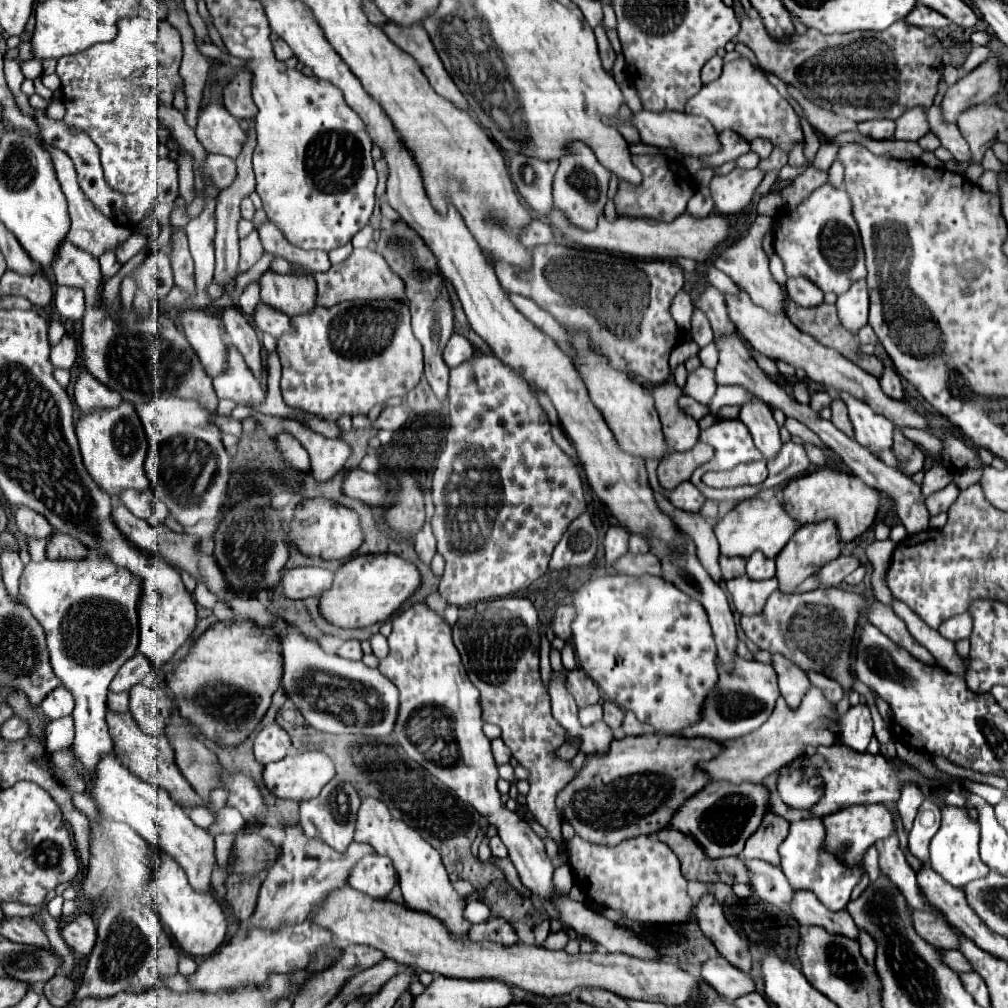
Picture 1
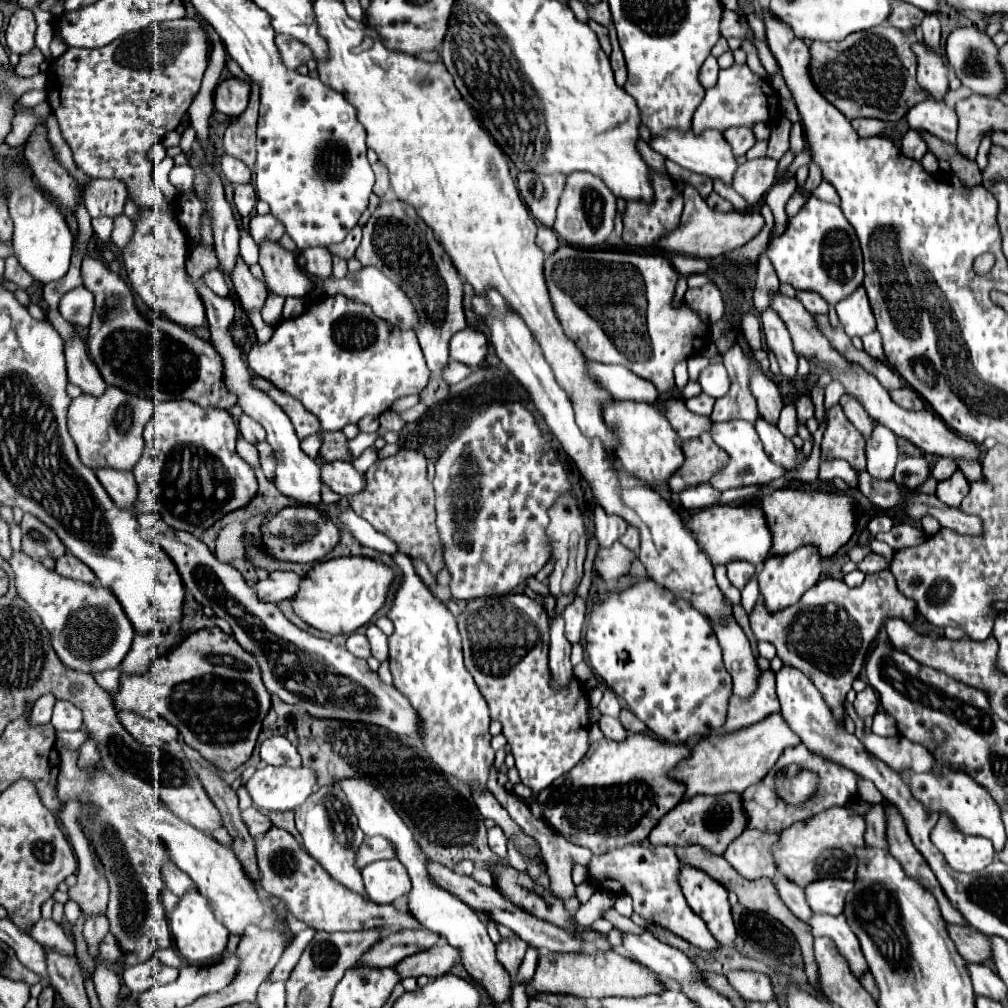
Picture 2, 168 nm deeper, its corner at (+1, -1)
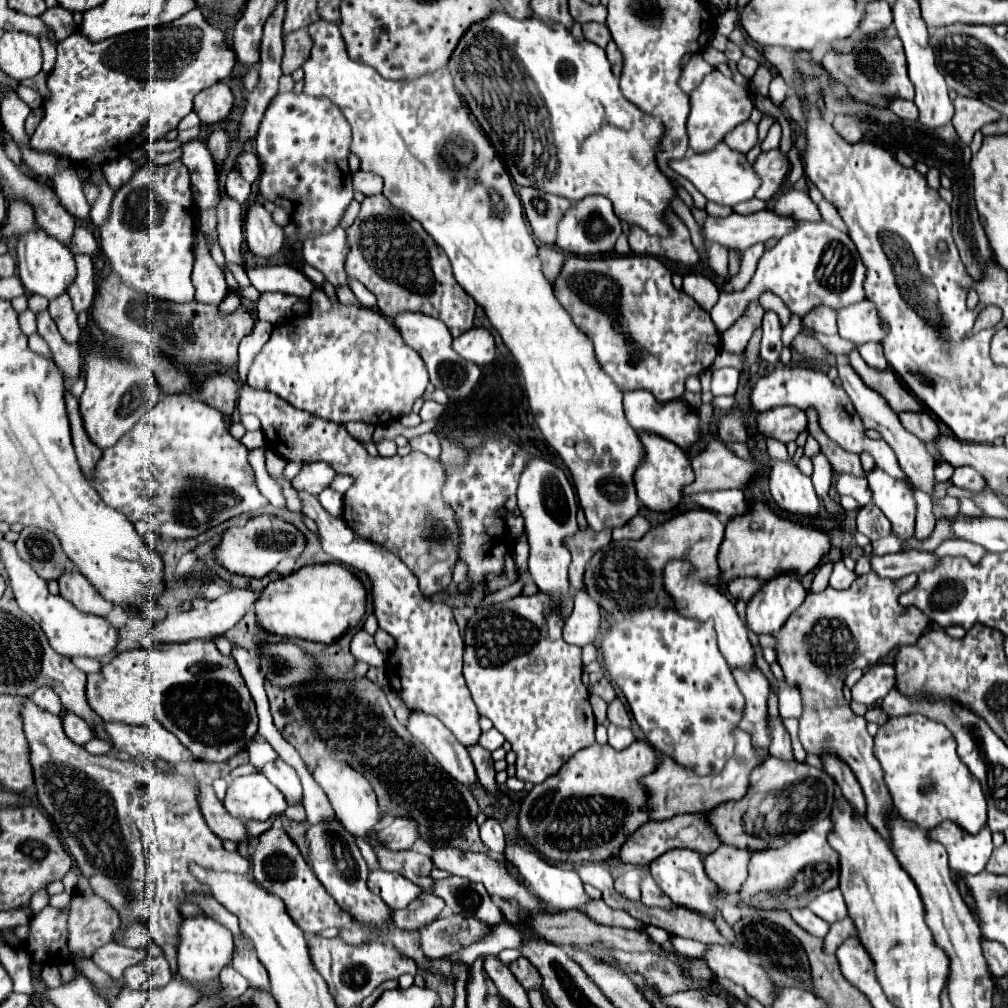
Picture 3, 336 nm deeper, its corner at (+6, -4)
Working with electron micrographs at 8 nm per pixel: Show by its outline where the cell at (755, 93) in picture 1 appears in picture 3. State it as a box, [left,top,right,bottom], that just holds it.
[687,70,753,152]

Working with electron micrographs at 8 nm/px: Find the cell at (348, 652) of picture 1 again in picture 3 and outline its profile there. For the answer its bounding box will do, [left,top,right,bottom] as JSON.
[351,628,385,666]

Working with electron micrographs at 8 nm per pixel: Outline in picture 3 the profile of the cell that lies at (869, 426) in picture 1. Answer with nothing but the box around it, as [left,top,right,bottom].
[867,468,917,540]

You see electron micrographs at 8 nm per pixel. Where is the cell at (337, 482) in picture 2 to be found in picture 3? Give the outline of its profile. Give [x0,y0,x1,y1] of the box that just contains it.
[291,464,335,496]

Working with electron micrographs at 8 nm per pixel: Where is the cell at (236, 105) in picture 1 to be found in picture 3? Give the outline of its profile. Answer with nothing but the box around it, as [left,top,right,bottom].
[195,82,233,124]

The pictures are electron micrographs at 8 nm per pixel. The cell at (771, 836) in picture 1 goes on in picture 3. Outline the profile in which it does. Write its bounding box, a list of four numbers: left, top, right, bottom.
[703,844,749,898]

